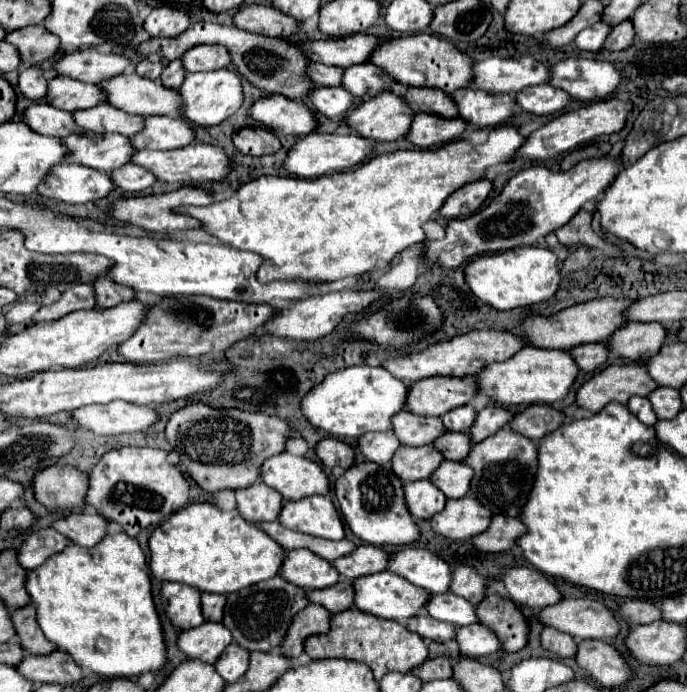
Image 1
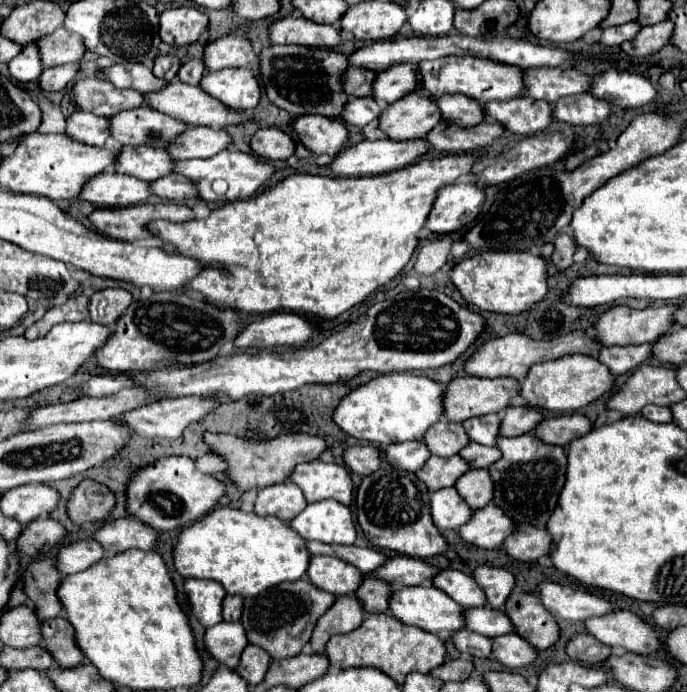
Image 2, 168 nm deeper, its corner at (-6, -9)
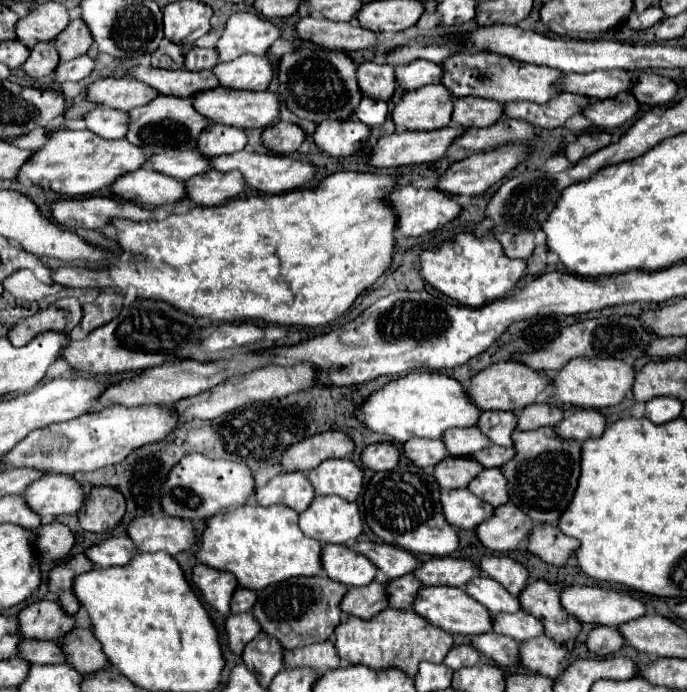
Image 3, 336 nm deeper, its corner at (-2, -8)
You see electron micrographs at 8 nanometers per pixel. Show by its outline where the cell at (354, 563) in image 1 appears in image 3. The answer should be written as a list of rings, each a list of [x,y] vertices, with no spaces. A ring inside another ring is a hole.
[[[432,558],[416,572],[424,586],[464,586],[468,580],[480,576],[480,566],[464,558]]]

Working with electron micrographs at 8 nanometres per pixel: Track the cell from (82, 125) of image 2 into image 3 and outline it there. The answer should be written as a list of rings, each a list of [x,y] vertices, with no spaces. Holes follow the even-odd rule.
[[[98,106],[86,114],[86,128],[106,140],[126,138],[128,124],[130,124],[128,112],[120,112],[114,108]]]

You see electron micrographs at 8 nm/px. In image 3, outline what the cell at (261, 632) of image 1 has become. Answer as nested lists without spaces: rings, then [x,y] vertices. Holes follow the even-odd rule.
[[[328,576],[290,578],[286,582],[260,590],[258,602],[252,608],[252,614],[262,624],[262,630],[278,638],[286,650],[316,644],[316,642],[326,642],[328,638],[332,638],[334,628],[342,620],[340,602],[346,590],[348,590],[346,584],[334,582]]]

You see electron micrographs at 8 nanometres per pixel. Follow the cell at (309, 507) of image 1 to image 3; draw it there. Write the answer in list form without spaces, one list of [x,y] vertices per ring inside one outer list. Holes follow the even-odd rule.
[[[316,496],[312,500],[312,504],[300,514],[300,530],[306,536],[316,538],[324,544],[328,544],[328,542],[350,544],[362,534],[364,524],[362,524],[362,516],[360,516],[360,510],[358,510],[356,502],[346,502],[340,496]]]

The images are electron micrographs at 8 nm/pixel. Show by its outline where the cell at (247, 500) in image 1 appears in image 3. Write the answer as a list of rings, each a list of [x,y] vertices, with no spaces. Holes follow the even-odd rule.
[[[304,472],[276,474],[264,488],[256,488],[256,502],[260,506],[284,504],[296,512],[304,512],[314,500],[316,492]]]

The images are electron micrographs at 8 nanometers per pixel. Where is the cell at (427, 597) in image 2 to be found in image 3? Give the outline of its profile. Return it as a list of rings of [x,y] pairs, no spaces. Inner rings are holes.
[[[426,586],[420,590],[414,610],[428,618],[430,624],[444,628],[450,634],[466,634],[466,636],[478,636],[492,630],[492,614],[488,608],[480,606],[480,602],[472,600],[472,596],[466,596],[462,588],[450,588],[450,586]]]

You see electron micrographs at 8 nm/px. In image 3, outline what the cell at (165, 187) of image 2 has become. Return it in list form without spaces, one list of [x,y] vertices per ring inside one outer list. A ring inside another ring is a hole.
[[[216,170],[192,176],[190,180],[186,180],[186,188],[188,198],[204,206],[222,204],[248,190],[244,188],[244,180],[240,180],[240,172],[216,172]]]

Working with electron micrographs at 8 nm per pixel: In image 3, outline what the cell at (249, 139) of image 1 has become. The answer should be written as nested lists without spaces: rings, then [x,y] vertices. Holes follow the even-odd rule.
[[[276,122],[262,134],[262,144],[274,154],[292,154],[306,140],[306,132],[290,122]]]

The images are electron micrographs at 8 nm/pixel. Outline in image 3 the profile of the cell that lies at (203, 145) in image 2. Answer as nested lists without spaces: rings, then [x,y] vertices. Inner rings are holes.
[[[212,124],[208,126],[198,140],[198,150],[204,152],[208,158],[220,156],[220,154],[232,154],[246,146],[248,138],[242,128],[232,128],[224,124]]]

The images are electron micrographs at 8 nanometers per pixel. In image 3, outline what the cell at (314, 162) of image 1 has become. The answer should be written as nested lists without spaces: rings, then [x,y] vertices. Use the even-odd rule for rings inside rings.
[[[448,126],[432,132],[402,132],[378,140],[370,154],[370,164],[378,168],[398,168],[438,162],[448,146],[464,134],[462,126]]]

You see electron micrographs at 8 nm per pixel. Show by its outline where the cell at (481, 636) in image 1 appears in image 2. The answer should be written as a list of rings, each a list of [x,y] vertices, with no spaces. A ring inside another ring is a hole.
[[[506,633],[504,637],[492,639],[492,659],[508,669],[518,669],[536,659],[536,649],[516,633]]]

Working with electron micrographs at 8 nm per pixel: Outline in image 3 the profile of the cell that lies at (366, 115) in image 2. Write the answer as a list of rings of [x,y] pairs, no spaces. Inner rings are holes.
[[[364,98],[356,110],[358,120],[362,120],[368,126],[380,126],[384,124],[386,116],[388,116],[388,102],[382,100],[372,100],[372,98]]]

